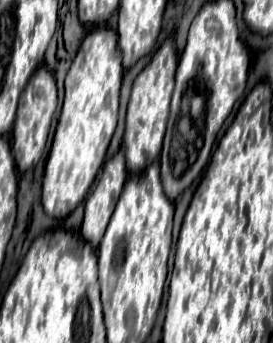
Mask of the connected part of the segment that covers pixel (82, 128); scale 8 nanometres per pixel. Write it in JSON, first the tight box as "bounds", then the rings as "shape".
{"bounds":[42,27,124,219],"shape":[[[96,27],[86,35],[66,75],[66,97],[46,161],[42,185],[42,207],[46,215],[66,219],[94,183],[118,123],[122,73],[124,67],[116,47],[116,33],[108,27]]]}

